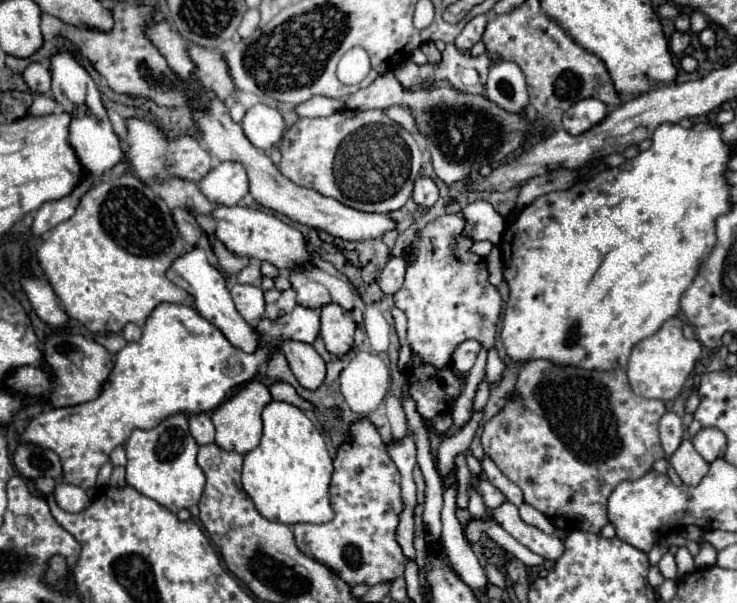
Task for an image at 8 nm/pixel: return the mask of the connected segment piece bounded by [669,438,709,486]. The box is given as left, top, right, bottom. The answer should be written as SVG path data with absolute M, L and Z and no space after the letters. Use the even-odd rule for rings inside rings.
M683 440L681 446L675 450L675 454L669 458L669 464L675 468L683 484L695 486L701 482L701 478L707 474L709 462L703 460L703 456L693 448L691 440Z

